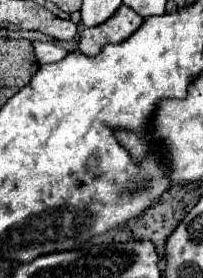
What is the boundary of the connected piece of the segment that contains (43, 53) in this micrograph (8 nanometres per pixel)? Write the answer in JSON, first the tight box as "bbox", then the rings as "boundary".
{"bbox":[34,43,66,63],"boundary":[[[34,43],[34,53],[38,63],[56,63],[66,57],[66,49],[54,43]]]}

